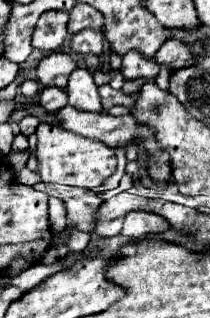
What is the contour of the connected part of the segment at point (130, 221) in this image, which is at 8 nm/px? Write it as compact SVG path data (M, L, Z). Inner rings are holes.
M130 211L124 217L122 235L128 241L136 241L136 239L158 235L166 229L168 229L168 221L164 217L160 217L156 213L150 213L150 211Z

